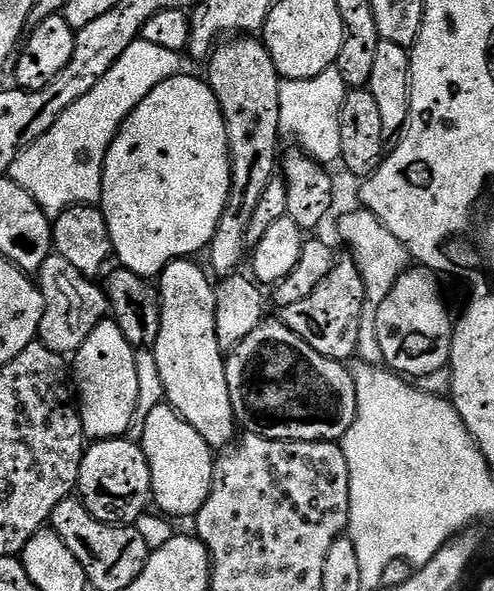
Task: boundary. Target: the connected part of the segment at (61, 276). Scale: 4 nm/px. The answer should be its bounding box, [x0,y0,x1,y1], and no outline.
[37,252,109,355]

